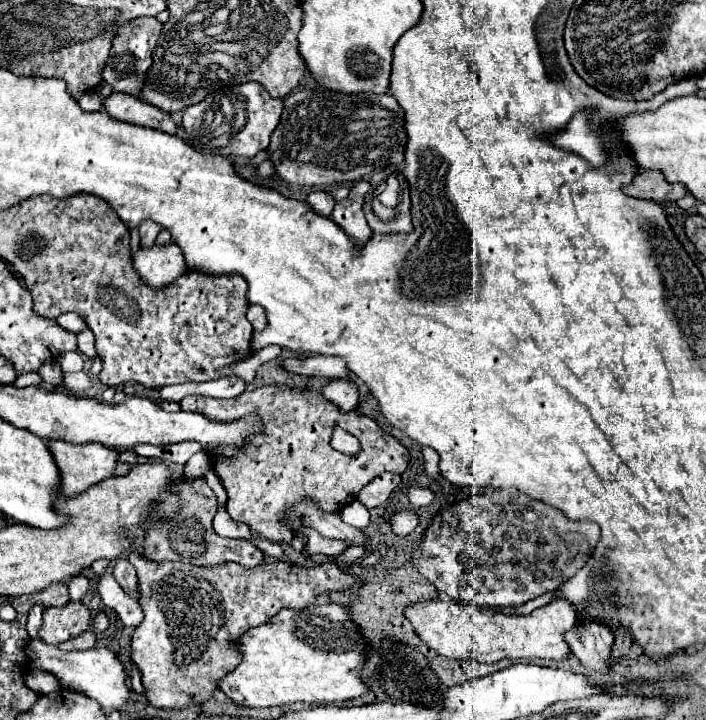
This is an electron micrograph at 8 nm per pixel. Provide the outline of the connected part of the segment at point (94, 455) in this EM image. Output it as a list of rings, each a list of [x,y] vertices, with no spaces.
[[[49,440],[47,448],[51,450],[55,464],[59,466],[59,476],[61,476],[59,494],[61,496],[77,496],[83,490],[87,490],[89,486],[113,476],[113,468],[115,468],[117,458],[119,458],[117,450],[111,450],[111,448],[97,444],[97,442],[75,446],[75,444],[69,444],[69,442],[63,442],[63,440]]]

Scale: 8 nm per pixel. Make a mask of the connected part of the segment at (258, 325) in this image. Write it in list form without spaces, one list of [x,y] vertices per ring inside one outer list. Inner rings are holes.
[[[251,304],[251,306],[249,306],[247,318],[249,318],[249,322],[253,324],[253,330],[255,330],[255,332],[261,332],[261,330],[267,326],[265,310],[263,310],[261,306],[257,306],[257,304]]]

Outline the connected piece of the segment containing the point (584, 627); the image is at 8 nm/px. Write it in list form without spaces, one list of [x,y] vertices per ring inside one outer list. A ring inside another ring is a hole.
[[[577,618],[575,630],[565,634],[565,642],[587,668],[597,672],[609,670],[613,632],[603,628],[599,622],[587,622],[587,618]]]

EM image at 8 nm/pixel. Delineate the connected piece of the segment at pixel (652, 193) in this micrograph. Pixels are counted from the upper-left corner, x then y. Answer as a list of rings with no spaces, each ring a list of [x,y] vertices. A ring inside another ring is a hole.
[[[649,170],[649,172],[637,172],[633,182],[623,186],[623,192],[627,196],[635,196],[643,200],[677,202],[687,194],[687,188],[681,184],[669,184],[661,172]]]

